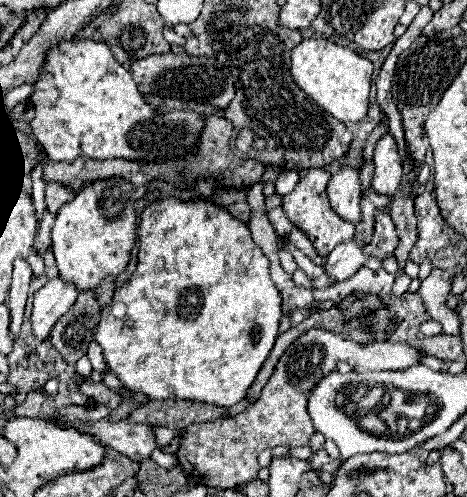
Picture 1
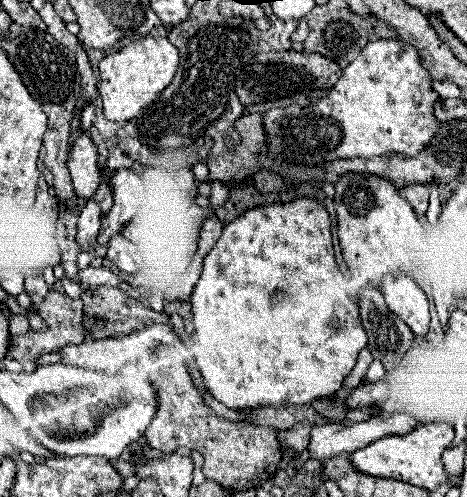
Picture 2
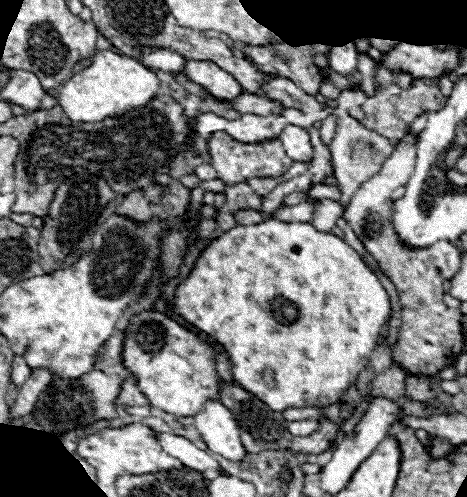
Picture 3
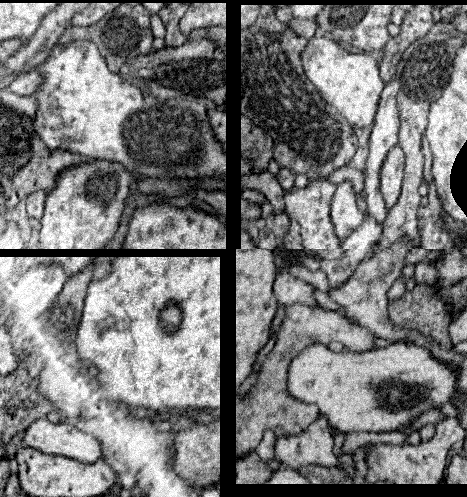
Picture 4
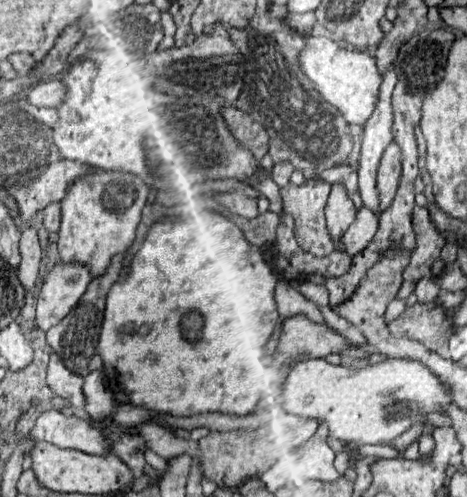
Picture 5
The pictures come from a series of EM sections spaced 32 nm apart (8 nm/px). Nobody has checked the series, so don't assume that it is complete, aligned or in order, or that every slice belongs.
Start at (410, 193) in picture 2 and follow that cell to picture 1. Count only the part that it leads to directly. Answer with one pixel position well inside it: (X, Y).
(56, 196)

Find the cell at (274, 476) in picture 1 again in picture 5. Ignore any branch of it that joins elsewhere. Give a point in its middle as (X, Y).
(314, 461)

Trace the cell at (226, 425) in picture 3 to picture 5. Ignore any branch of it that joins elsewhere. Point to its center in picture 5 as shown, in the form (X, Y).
(65, 286)

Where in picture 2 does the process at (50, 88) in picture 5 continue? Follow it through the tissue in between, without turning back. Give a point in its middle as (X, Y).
(448, 91)

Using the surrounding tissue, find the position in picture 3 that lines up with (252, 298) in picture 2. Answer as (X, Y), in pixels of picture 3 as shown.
(287, 279)

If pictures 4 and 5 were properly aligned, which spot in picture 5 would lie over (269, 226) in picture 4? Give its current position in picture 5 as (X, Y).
(265, 221)

